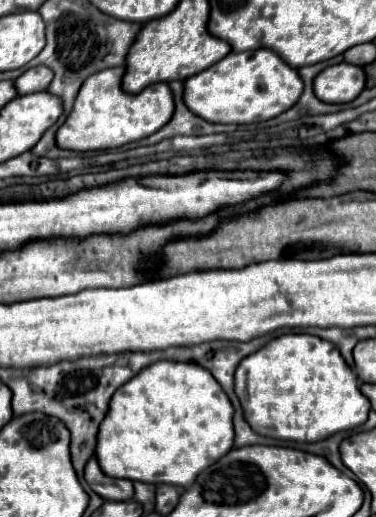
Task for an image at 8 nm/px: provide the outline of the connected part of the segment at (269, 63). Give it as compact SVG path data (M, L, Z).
M271 49L231 53L185 81L187 107L211 123L261 123L291 109L301 95L303 81L299 71Z

